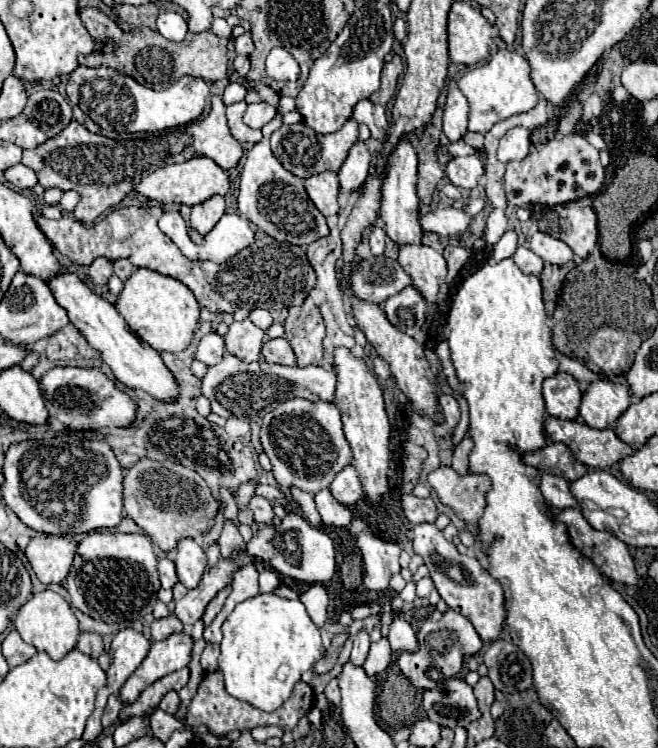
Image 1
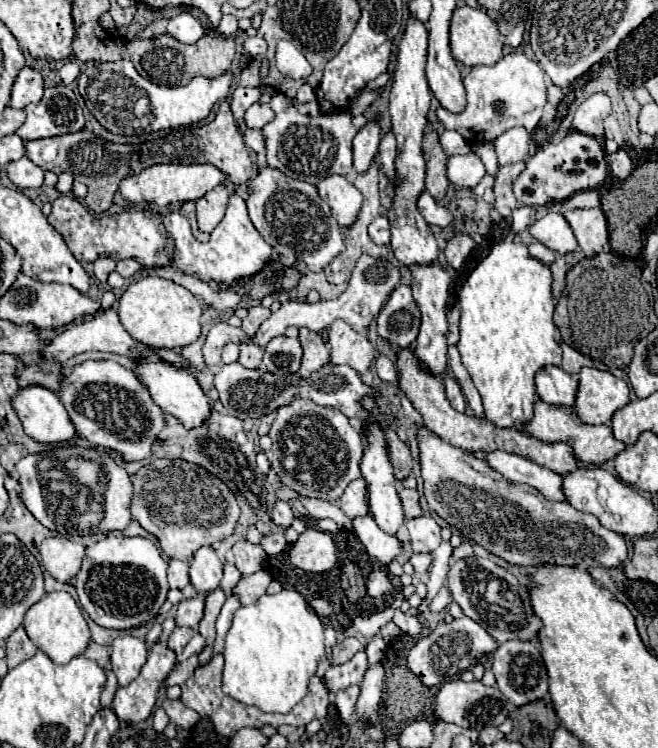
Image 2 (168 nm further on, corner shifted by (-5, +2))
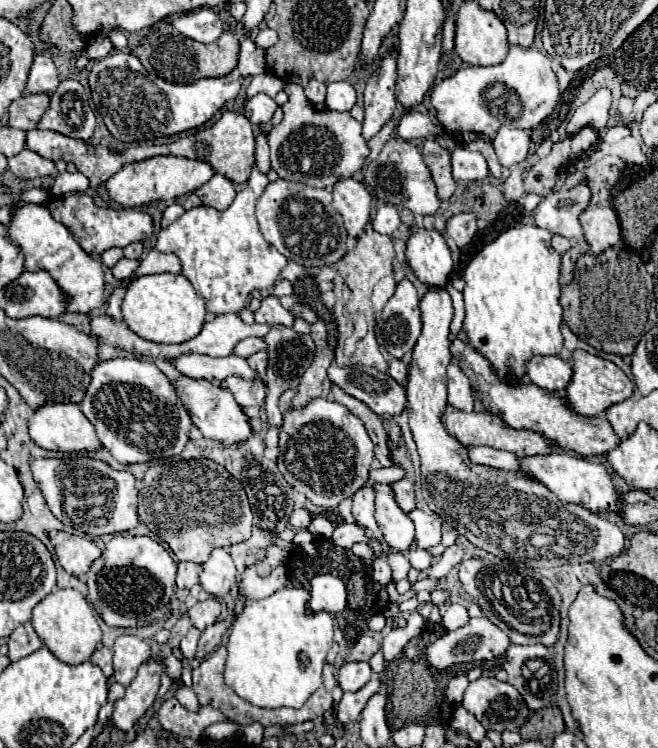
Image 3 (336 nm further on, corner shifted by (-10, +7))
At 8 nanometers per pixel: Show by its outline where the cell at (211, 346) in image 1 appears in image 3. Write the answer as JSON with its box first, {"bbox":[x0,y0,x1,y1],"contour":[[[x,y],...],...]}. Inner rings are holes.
{"bbox":[234,338,266,358],"contour":[[[246,338],[246,340],[242,340],[242,342],[236,344],[234,354],[240,356],[240,358],[248,358],[248,356],[252,356],[254,352],[264,350],[264,348],[266,348],[266,344],[264,344],[262,338]]]}

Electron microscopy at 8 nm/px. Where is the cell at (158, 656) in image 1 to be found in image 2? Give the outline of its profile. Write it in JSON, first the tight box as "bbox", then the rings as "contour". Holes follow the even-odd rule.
{"bbox":[111,643,177,723],"contour":[[[161,643],[153,645],[147,663],[141,667],[139,677],[131,685],[121,687],[115,693],[111,707],[119,717],[119,721],[139,723],[151,715],[151,709],[157,699],[157,691],[171,673],[171,669],[175,667],[175,663],[177,663],[177,655],[169,647]]]}

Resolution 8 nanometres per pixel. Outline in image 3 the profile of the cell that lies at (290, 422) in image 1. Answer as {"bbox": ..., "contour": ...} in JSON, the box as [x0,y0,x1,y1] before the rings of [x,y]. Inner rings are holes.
{"bbox":[278,398,372,508],"contour":[[[314,398],[300,410],[290,408],[284,412],[278,468],[288,484],[302,492],[312,504],[336,508],[344,498],[352,496],[368,482],[372,460],[372,440],[364,424],[342,404]]]}

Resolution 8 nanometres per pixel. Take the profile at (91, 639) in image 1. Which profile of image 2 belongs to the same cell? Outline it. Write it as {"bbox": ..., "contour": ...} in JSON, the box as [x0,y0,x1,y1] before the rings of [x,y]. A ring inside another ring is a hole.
{"bbox":[83,643,109,667],"contour":[[[89,643],[89,647],[85,649],[85,653],[83,653],[87,659],[93,659],[95,663],[99,663],[99,667],[107,667],[109,665],[109,651],[107,651],[107,647],[103,647],[103,645],[97,645],[97,643]]]}

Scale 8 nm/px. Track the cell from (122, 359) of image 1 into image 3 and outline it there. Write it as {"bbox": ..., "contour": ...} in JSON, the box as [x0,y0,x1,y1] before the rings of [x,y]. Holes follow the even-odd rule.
{"bbox":[172,376,252,446],"contour":[[[178,376],[176,380],[172,380],[176,394],[182,402],[182,406],[188,410],[192,424],[206,436],[212,440],[222,442],[224,446],[228,444],[236,444],[246,440],[252,430],[250,430],[250,422],[248,416],[242,412],[242,408],[234,402],[232,394],[226,388],[218,388],[208,380],[196,380],[196,378],[186,378],[186,376]]]}

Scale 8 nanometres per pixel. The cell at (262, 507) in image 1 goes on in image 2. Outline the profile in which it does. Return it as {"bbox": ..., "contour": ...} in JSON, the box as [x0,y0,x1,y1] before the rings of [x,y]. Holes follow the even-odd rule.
{"bbox":[271,501,295,529],"contour":[[[279,501],[279,503],[275,505],[275,511],[273,511],[271,517],[273,517],[273,523],[279,525],[279,527],[283,527],[283,529],[291,527],[291,523],[293,523],[293,519],[295,519],[295,515],[293,515],[293,511],[291,511],[291,505],[289,505],[287,501]]]}

